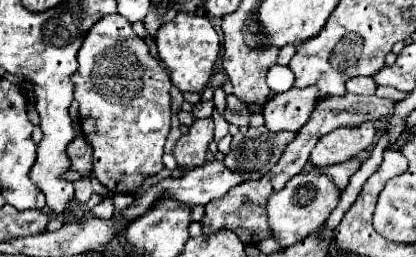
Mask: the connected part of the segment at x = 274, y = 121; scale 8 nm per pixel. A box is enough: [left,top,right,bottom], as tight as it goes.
[262,87,318,131]

